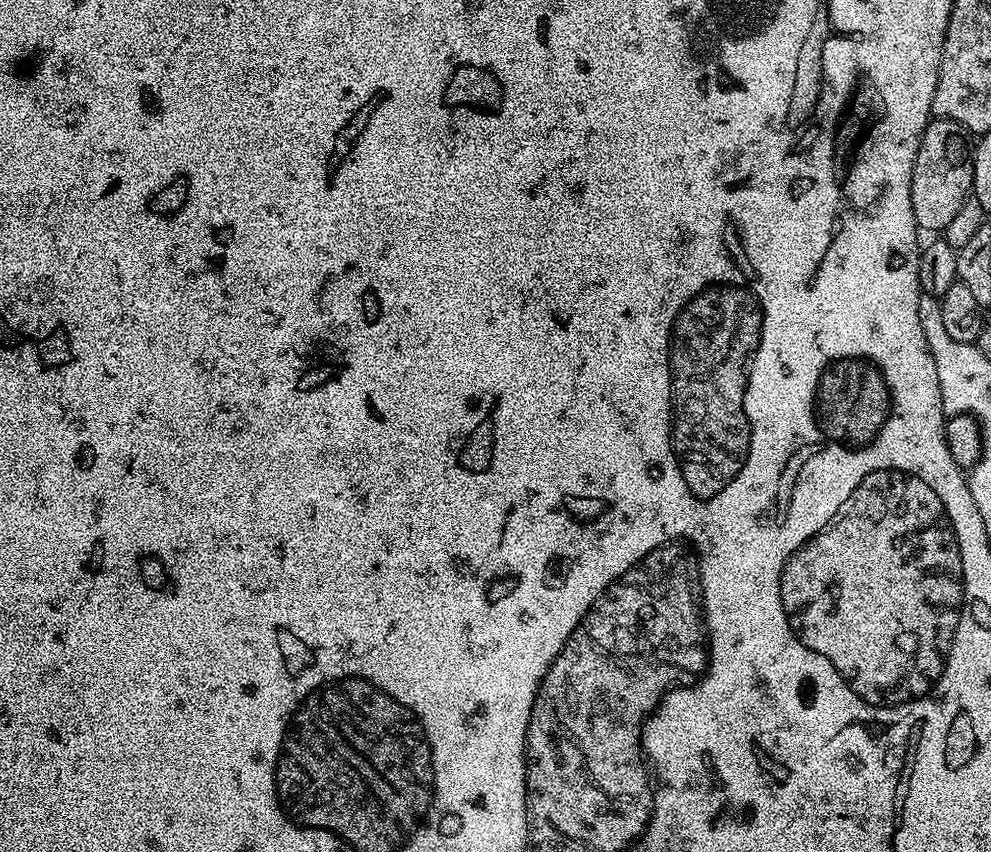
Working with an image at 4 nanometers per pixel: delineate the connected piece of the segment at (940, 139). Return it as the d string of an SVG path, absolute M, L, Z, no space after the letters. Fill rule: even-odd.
M929 119L926 130L920 139L918 154L914 158L914 170L912 171L912 205L914 206L917 229L924 231L925 228L928 232L936 232L932 234L943 233L944 228L950 226L951 220L958 215L958 210L962 210L962 202L969 200L972 191L973 151L969 133L965 132L961 124L953 120Z

